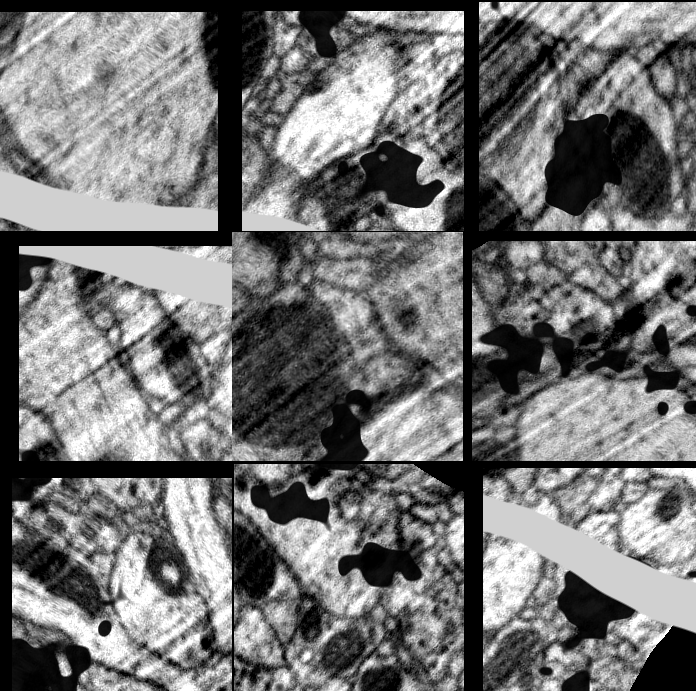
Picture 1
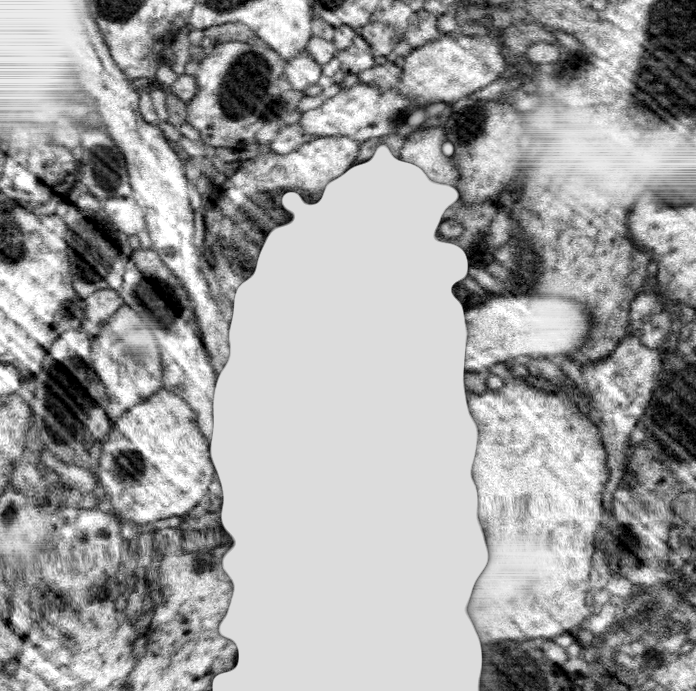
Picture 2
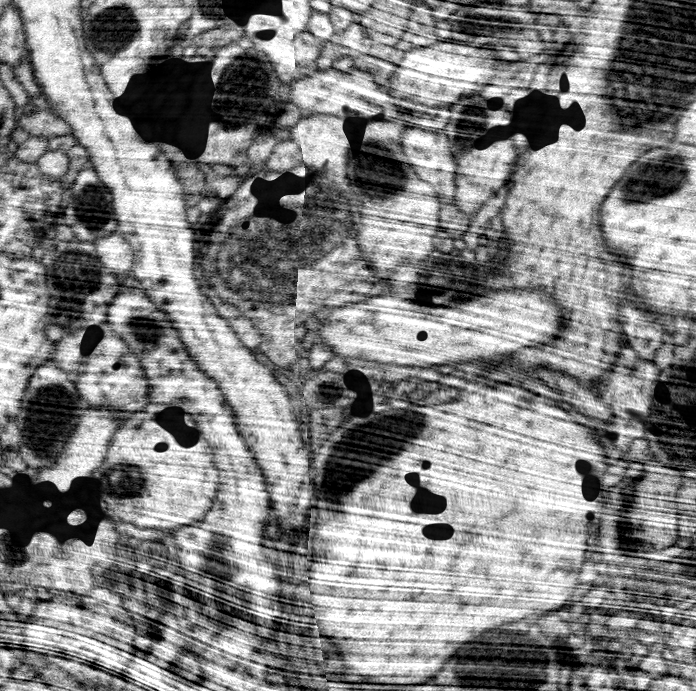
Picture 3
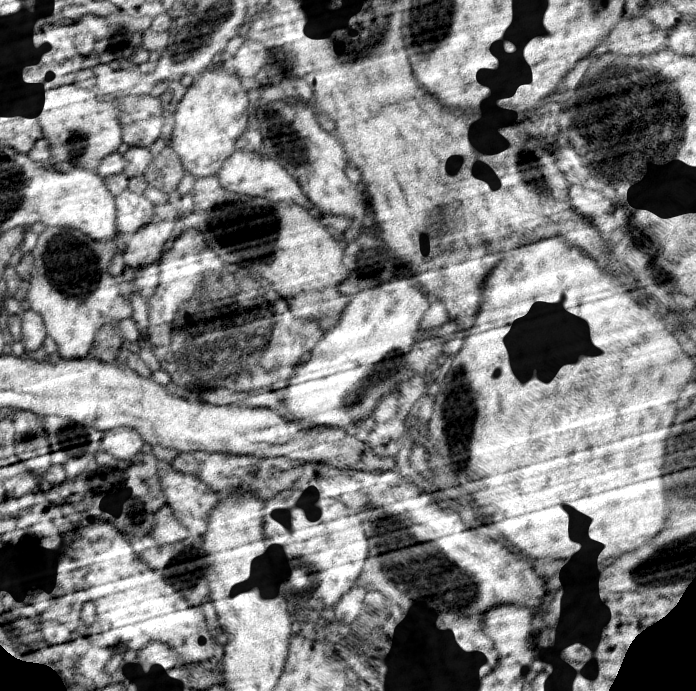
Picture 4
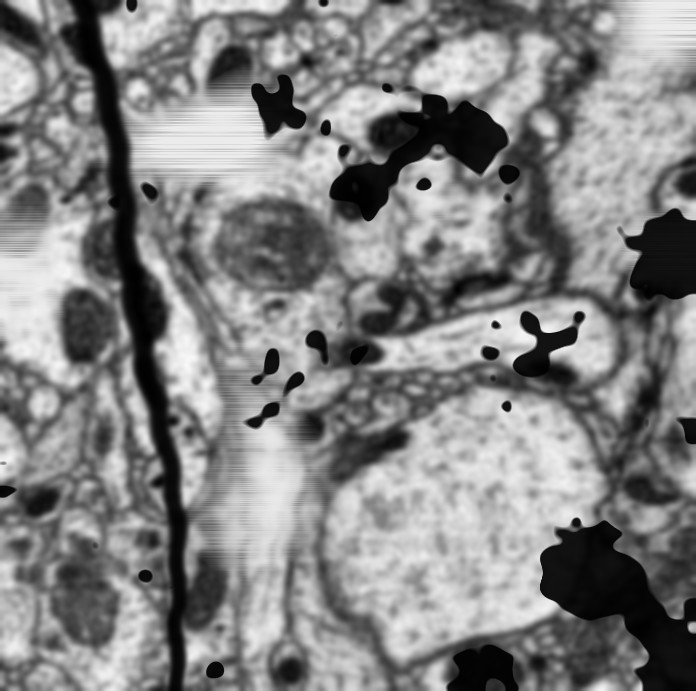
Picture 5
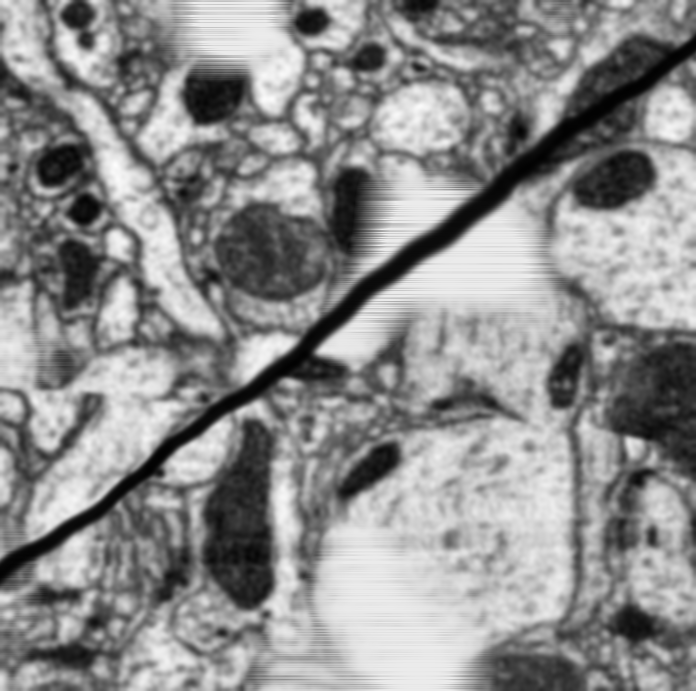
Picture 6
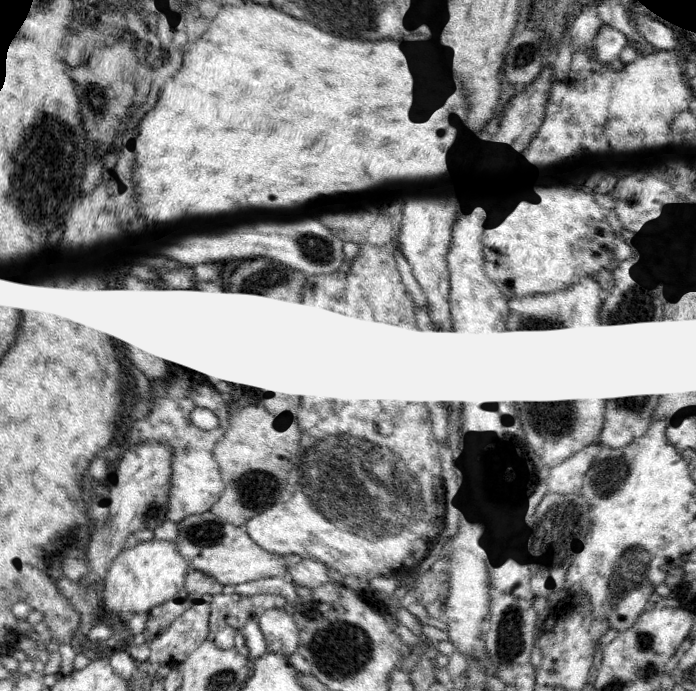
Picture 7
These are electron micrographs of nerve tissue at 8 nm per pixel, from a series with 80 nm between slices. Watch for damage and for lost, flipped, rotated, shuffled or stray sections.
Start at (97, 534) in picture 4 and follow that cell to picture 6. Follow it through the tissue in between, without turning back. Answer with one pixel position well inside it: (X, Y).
(0, 358)

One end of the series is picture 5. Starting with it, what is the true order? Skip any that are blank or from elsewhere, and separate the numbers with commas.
5, 7, 2, 3, 1, 4, 6

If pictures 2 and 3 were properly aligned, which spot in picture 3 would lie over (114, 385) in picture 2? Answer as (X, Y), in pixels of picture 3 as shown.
(100, 416)

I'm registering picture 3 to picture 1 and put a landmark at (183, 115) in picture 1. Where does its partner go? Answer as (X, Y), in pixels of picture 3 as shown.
(458, 433)

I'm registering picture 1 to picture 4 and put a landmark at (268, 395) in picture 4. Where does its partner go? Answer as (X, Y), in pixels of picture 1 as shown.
(440, 46)

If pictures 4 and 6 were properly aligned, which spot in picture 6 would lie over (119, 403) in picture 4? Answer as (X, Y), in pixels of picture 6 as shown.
(144, 215)

